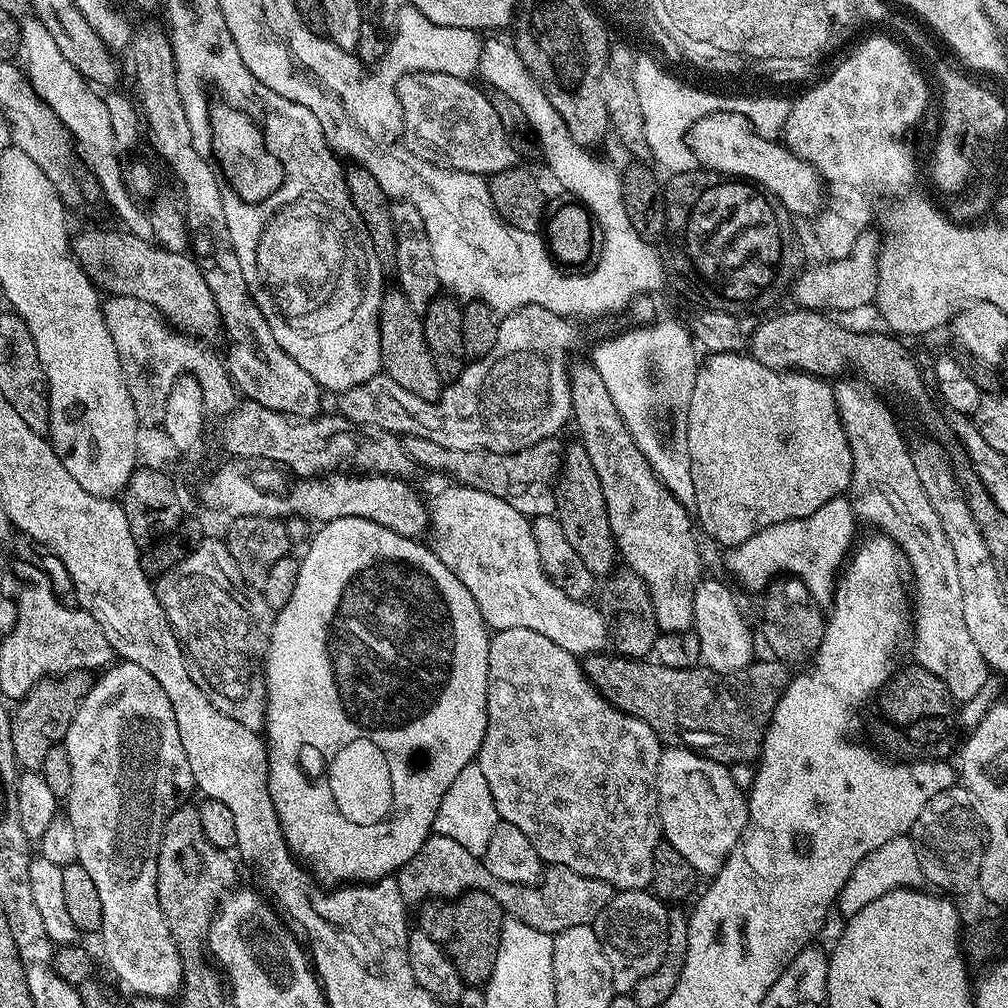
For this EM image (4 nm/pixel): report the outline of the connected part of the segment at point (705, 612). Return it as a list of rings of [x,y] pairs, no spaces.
[[[701,579],[694,590],[692,628],[698,638],[703,667],[715,672],[737,672],[753,663],[752,632],[732,597],[732,592],[720,580]]]

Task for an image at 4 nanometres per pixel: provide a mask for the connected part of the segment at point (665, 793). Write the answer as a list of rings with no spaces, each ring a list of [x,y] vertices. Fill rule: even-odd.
[[[683,746],[665,747],[656,771],[656,793],[663,839],[701,877],[717,876],[748,825],[748,802],[725,765]]]

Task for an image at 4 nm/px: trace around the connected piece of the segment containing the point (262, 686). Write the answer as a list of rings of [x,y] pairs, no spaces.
[[[206,538],[185,560],[155,577],[154,587],[164,617],[172,625],[187,659],[195,667],[197,664],[204,675],[204,680],[201,679],[199,685],[206,698],[210,698],[213,706],[222,714],[226,714],[226,718],[234,718],[234,722],[246,726],[246,730],[263,733],[268,705],[264,657],[268,655],[268,639],[272,633],[274,612],[266,606],[263,596],[248,587],[238,566],[234,566],[234,558],[230,558],[228,545],[220,538]]]

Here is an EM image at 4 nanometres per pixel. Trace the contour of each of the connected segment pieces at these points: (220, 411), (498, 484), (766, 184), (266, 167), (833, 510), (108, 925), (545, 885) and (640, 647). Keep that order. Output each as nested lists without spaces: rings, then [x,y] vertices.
[[[129,296],[107,297],[102,304],[103,318],[107,322],[107,330],[116,339],[117,352],[123,364],[126,386],[130,398],[137,410],[137,422],[140,426],[152,428],[163,425],[166,402],[170,398],[170,390],[174,382],[185,374],[199,382],[202,390],[202,402],[205,413],[212,412],[224,418],[235,409],[238,393],[228,376],[223,359],[220,360],[208,349],[207,343],[201,342],[191,334],[170,327],[167,319],[160,315],[150,302],[142,302]]]
[[[410,436],[404,440],[404,448],[413,465],[433,468],[436,472],[449,472],[453,481],[466,488],[486,490],[494,498],[502,498],[529,518],[551,516],[557,511],[558,496],[554,491],[560,474],[562,444],[559,439],[543,440],[521,452],[463,452],[446,450],[429,440]]]
[[[708,113],[694,122],[687,141],[688,149],[701,169],[743,178],[763,188],[779,201],[785,213],[812,218],[826,203],[826,185],[816,168],[799,160],[783,143],[762,138],[762,134],[758,134],[754,125],[740,113]]]
[[[223,102],[211,105],[210,123],[212,125],[211,147],[214,152],[216,148],[215,163],[226,184],[228,179],[227,187],[231,191],[237,192],[247,204],[260,204],[266,198],[270,198],[270,194],[280,189],[280,184],[284,181],[284,168],[279,158],[266,146],[259,124],[255,124],[244,112],[231,108]]]
[[[836,496],[826,502],[826,506],[818,506],[818,510],[806,518],[778,522],[754,534],[754,538],[746,538],[746,542],[727,553],[728,568],[742,587],[760,593],[773,583],[774,578],[787,574],[802,581],[817,604],[828,606],[836,591],[838,573],[853,547],[852,530],[855,526],[858,524],[854,519],[851,499]]]
[[[116,662],[107,670],[95,677],[92,689],[81,700],[74,718],[70,722],[70,730],[63,738],[66,754],[70,754],[70,794],[66,801],[66,815],[70,826],[74,826],[74,838],[78,842],[77,861],[90,874],[94,887],[98,890],[98,898],[102,902],[102,926],[98,939],[104,943],[104,956],[112,967],[112,972],[128,988],[133,988],[141,997],[172,998],[179,993],[184,983],[182,962],[178,950],[174,946],[174,938],[170,934],[170,926],[166,926],[166,914],[162,914],[162,906],[158,902],[158,850],[160,839],[164,833],[166,818],[175,808],[179,808],[188,791],[193,791],[190,762],[186,762],[186,750],[182,750],[182,738],[178,738],[178,722],[174,722],[174,706],[170,706],[170,698],[166,698],[166,690],[158,686],[151,674],[146,674],[142,666],[127,662]]]
[[[431,835],[428,841],[395,873],[398,890],[402,890],[402,898],[409,906],[419,906],[425,900],[451,900],[464,892],[485,892],[498,902],[511,919],[526,922],[526,926],[534,926],[534,930],[542,930],[555,934],[562,930],[570,930],[570,926],[592,924],[596,915],[612,901],[614,890],[606,882],[598,878],[586,878],[586,874],[578,874],[566,866],[548,866],[544,870],[544,878],[539,884],[515,884],[502,882],[486,870],[486,866],[466,846],[458,846],[454,838]]]
[[[627,566],[615,569],[603,584],[598,607],[607,623],[609,641],[611,647],[614,646],[613,651],[625,659],[642,660],[649,657],[660,633],[649,588],[642,582],[642,578]]]

